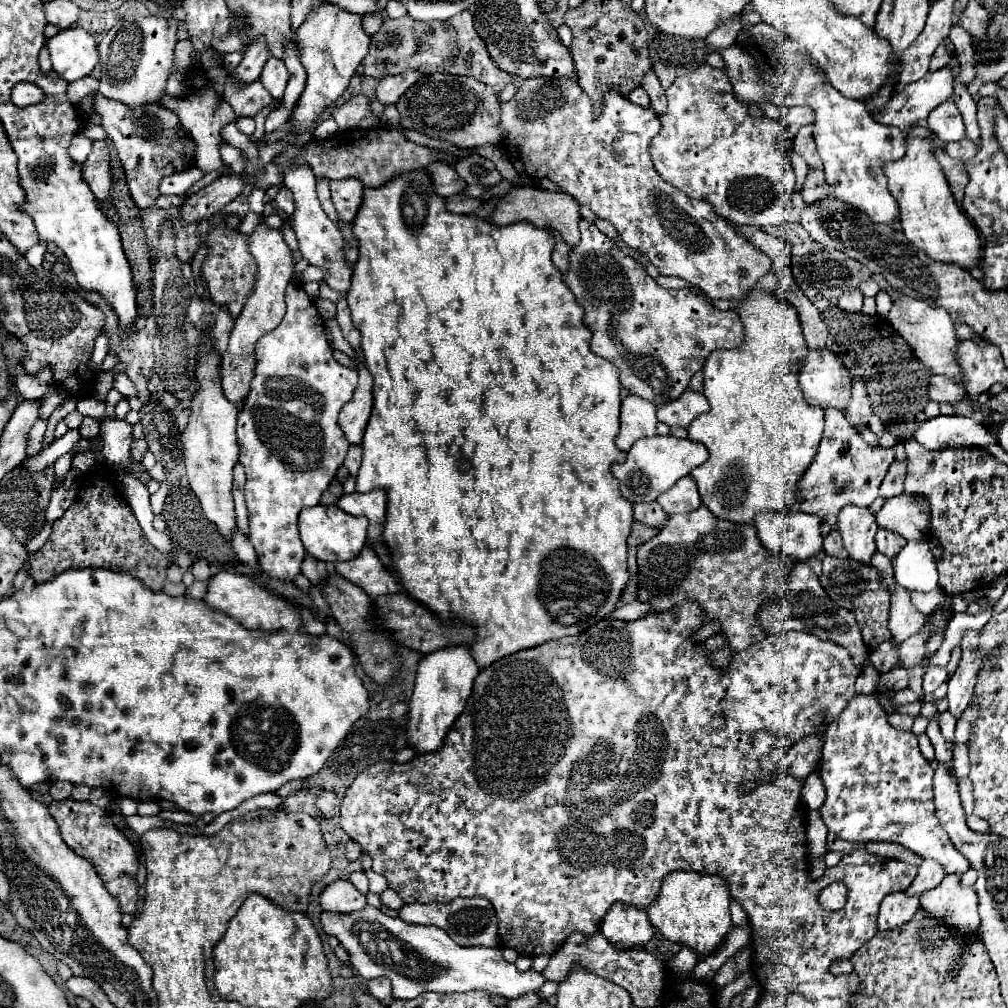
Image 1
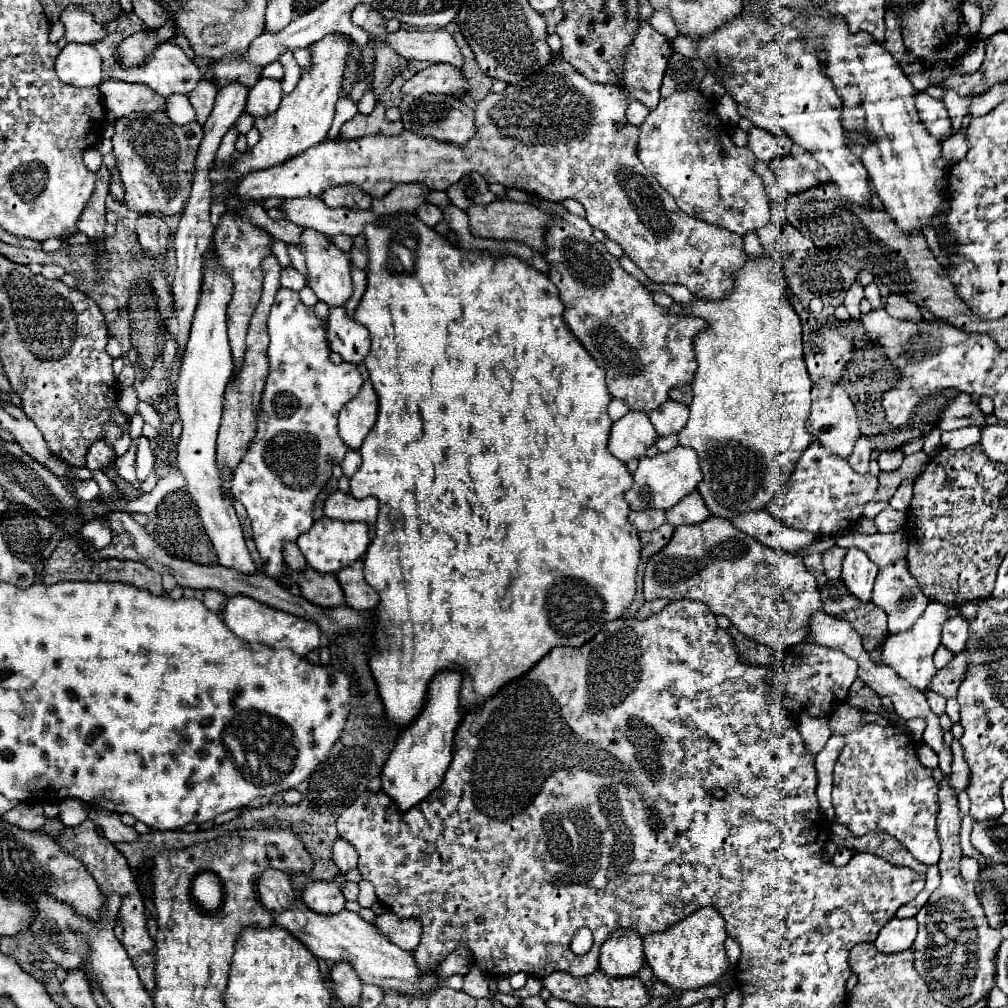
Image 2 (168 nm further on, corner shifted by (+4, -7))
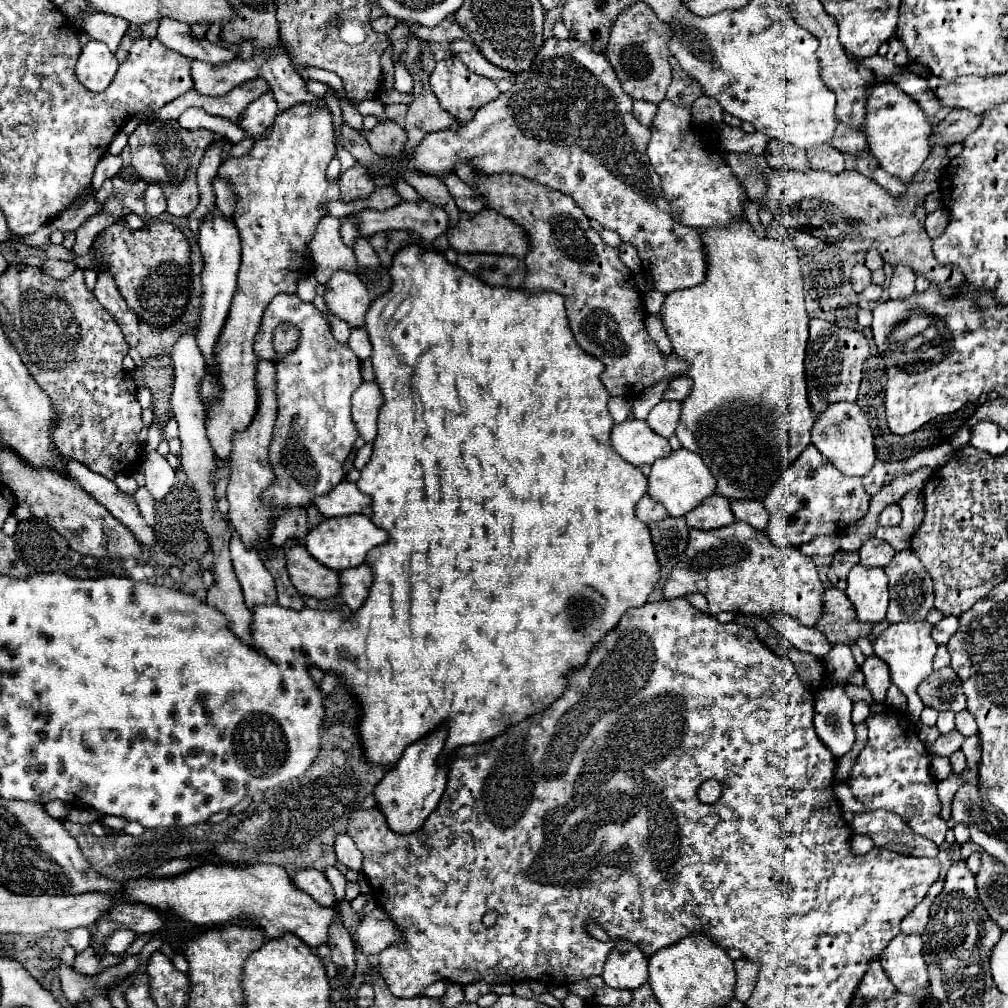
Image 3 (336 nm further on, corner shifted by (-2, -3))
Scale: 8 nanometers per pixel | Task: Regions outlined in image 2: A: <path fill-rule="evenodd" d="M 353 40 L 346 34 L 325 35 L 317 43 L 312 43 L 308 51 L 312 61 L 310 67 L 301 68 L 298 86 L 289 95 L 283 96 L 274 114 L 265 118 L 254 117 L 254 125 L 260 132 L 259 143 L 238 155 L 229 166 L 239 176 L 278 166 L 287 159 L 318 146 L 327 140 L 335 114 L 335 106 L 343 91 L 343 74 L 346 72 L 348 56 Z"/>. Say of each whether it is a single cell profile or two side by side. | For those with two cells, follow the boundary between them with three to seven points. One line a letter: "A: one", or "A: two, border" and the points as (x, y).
A: one

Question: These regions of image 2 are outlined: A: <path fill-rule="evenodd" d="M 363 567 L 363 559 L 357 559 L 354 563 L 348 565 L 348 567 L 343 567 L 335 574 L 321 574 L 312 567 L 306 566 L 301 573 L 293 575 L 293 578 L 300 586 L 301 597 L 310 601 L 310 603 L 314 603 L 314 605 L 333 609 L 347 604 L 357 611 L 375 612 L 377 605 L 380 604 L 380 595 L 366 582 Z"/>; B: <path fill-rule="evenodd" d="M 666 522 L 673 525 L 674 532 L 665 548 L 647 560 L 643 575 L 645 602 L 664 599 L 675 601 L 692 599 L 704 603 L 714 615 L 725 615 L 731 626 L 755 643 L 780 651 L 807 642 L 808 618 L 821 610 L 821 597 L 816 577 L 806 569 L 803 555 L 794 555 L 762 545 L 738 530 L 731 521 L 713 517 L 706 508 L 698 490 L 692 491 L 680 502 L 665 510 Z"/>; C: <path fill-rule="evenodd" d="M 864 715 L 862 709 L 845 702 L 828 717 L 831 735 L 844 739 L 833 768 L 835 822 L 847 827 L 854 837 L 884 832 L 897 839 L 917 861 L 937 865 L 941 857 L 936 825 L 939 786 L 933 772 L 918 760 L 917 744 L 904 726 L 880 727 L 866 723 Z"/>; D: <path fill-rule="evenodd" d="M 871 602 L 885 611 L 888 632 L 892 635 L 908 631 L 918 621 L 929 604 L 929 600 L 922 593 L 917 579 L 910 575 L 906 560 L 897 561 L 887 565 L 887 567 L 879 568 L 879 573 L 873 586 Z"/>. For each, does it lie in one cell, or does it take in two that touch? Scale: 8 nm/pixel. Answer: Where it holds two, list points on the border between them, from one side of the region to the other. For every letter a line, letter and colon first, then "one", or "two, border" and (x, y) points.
A: two, border (335, 574), (343, 592), (345, 603)
B: two, border (711, 516), (697, 523), (679, 524), (675, 528)
C: one
D: one

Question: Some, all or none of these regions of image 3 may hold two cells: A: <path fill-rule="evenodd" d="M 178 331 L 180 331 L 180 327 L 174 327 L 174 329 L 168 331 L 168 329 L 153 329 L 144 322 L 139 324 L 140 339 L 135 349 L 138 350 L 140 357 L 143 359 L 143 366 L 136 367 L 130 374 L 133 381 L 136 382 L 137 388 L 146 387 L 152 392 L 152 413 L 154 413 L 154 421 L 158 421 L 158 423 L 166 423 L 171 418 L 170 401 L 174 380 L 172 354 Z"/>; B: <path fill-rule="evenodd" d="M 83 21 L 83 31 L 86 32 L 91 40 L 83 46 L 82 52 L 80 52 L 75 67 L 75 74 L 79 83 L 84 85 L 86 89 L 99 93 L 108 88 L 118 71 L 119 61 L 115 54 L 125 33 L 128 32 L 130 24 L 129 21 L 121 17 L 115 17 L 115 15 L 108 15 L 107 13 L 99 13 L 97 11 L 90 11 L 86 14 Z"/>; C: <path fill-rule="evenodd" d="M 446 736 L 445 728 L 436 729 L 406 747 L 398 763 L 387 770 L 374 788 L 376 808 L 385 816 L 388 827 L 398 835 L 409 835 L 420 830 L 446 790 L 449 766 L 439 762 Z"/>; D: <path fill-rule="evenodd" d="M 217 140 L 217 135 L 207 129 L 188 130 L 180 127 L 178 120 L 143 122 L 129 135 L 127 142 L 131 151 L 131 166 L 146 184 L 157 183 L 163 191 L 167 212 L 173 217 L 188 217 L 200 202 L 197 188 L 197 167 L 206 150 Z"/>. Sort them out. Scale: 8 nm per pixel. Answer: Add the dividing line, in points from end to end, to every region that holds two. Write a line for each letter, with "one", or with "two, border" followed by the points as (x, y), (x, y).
A: one
B: two, border (91, 40), (100, 40), (114, 54)
C: one
D: one

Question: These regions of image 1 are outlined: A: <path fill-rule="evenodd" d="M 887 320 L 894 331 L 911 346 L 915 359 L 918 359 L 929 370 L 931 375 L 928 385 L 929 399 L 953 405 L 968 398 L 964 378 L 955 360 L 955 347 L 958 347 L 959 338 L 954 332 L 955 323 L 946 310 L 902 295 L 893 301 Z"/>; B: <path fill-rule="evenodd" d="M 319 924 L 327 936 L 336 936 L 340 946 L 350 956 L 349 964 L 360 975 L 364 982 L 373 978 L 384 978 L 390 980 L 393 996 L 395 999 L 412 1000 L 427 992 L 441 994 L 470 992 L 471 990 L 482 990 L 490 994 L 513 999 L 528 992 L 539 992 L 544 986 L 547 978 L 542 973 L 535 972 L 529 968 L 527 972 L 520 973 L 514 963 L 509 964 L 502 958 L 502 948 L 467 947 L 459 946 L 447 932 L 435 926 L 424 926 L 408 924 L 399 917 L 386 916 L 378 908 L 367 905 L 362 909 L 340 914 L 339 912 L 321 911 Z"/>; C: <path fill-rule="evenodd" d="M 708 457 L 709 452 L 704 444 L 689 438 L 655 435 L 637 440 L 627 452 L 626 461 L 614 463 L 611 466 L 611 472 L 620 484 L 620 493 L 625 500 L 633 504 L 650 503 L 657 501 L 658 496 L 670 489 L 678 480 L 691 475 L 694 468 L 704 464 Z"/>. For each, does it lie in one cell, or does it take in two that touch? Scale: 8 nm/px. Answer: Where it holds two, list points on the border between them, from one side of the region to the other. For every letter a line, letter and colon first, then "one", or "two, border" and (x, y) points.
A: two, border (931, 375), (953, 376), (964, 386)
B: one
C: one

